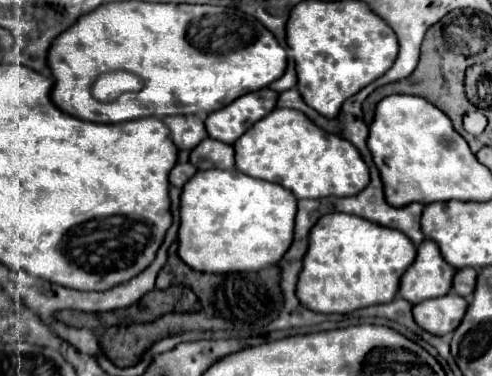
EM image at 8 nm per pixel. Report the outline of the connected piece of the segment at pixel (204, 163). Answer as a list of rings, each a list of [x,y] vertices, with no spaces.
[[[217,139],[201,141],[193,151],[189,161],[197,169],[233,169],[235,167],[235,149]]]

